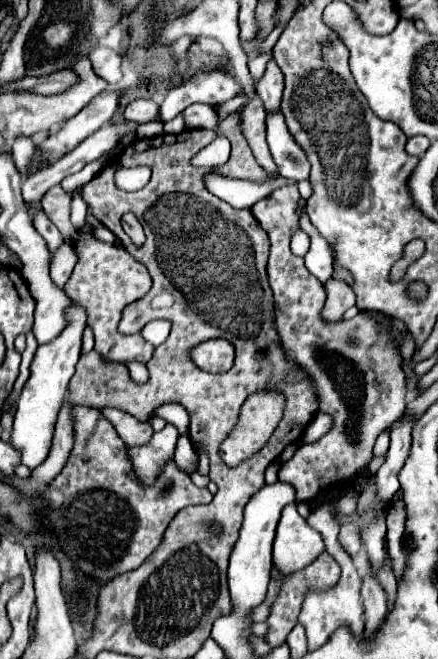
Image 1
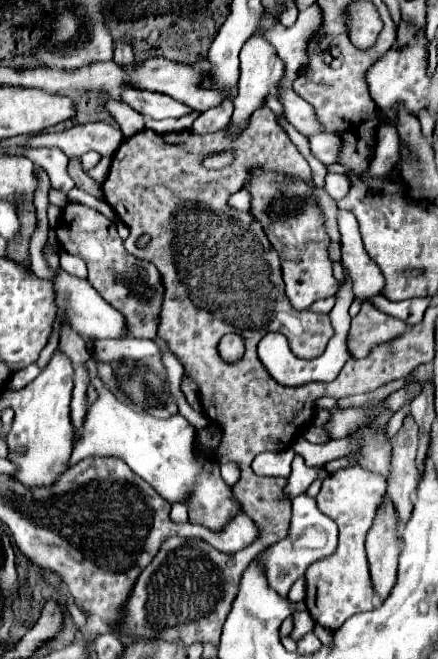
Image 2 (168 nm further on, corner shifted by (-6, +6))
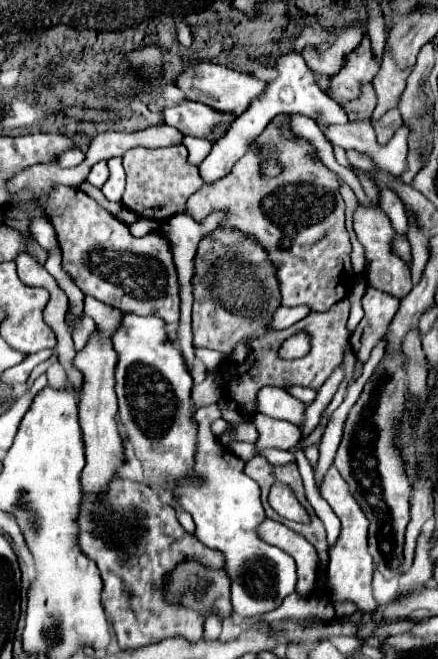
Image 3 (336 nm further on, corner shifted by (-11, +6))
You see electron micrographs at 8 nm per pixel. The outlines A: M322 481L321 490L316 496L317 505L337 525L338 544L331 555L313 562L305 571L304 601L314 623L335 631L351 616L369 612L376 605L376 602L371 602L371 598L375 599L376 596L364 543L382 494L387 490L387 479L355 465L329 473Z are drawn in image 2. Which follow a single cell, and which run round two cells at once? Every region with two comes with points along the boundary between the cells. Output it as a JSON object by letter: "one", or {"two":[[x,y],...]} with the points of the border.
{"A":"one"}

